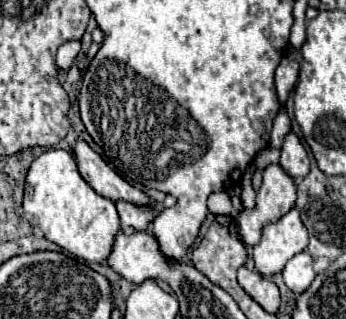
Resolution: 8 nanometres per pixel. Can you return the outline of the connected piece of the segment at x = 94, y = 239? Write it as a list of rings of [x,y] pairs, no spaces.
[[[47,149],[29,165],[25,177],[23,215],[33,227],[39,227],[49,241],[75,257],[95,263],[103,263],[109,257],[115,235],[119,233],[115,203],[87,185],[79,175],[71,153],[63,149]]]

